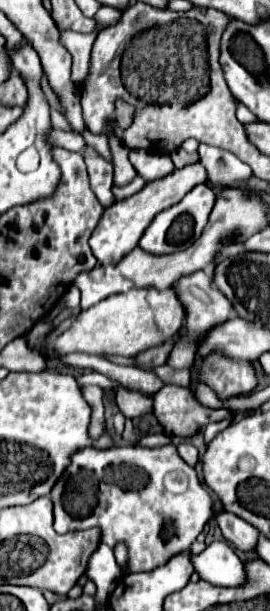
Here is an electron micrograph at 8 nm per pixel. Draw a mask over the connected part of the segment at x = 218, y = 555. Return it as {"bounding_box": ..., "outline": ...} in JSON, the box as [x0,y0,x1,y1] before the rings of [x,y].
{"bounding_box":[193,542,243,586],"outline":[[[211,542],[201,554],[193,556],[195,572],[215,586],[243,584],[243,564],[227,542]]]}

